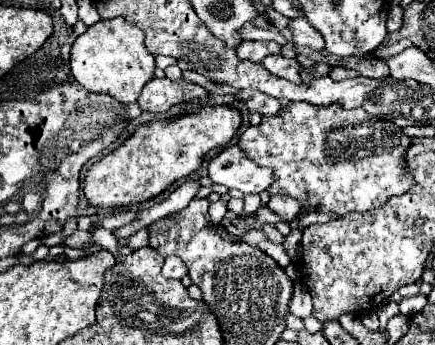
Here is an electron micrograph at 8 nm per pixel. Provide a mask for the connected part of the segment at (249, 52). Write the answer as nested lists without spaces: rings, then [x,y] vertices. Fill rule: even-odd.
[[[242,41],[238,47],[238,57],[240,59],[250,59],[250,61],[256,61],[260,63],[266,55],[272,55],[272,53],[282,53],[282,45],[278,43],[256,43],[256,41]]]

